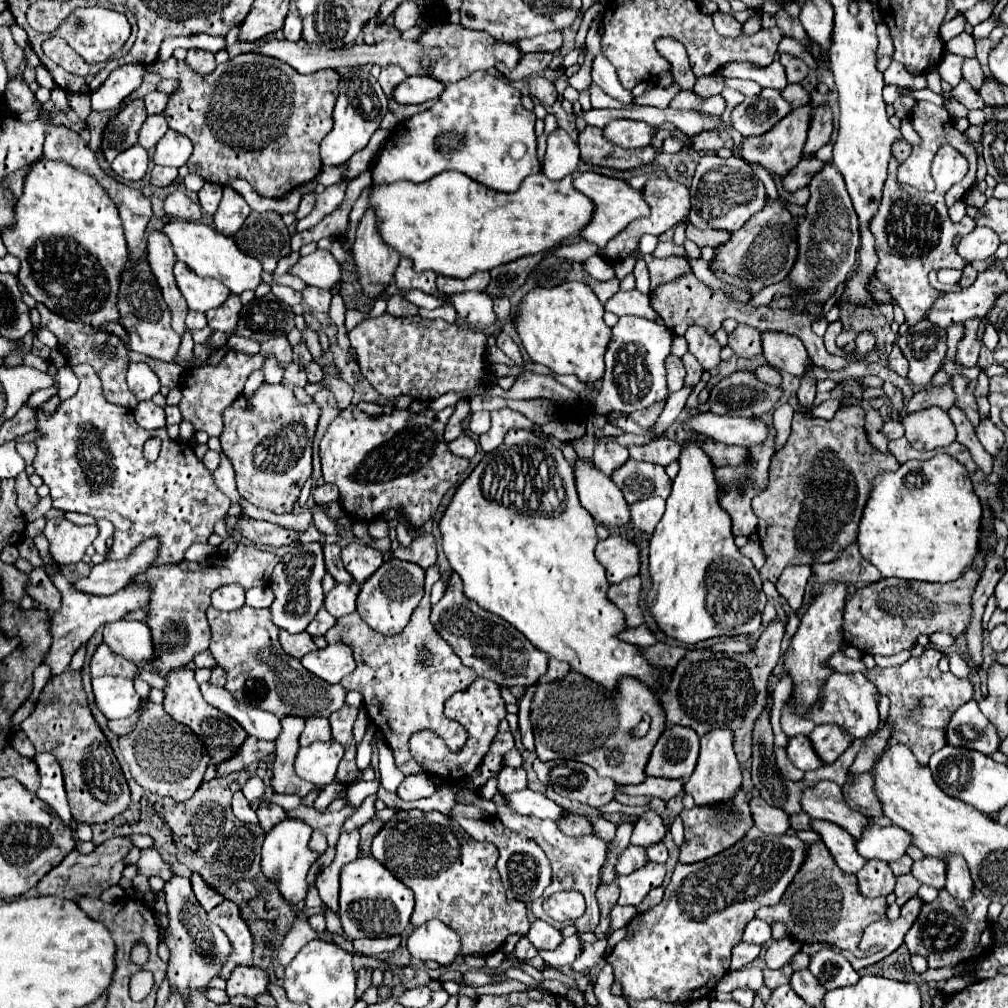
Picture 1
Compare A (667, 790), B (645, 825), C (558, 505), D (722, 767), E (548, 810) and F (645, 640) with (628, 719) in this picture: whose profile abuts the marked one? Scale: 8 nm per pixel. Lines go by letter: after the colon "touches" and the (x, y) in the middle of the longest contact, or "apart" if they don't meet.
A: touches (632, 784)
B: apart
C: touches (618, 683)
D: apart
E: apart
F: apart

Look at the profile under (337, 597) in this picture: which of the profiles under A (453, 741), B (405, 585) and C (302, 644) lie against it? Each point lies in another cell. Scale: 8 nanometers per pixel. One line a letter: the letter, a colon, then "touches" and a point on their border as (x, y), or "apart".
A: touches (347, 615)
B: touches (357, 597)
C: apart

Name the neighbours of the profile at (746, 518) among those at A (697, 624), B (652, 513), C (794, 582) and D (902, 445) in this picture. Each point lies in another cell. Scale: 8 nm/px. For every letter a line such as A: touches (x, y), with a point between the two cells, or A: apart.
A: touches (721, 503)
B: apart
C: apart
D: apart

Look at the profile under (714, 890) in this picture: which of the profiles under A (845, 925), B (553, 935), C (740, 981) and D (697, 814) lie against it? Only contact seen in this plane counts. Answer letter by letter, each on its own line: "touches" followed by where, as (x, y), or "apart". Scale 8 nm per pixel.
A: touches (787, 887)
B: apart
C: touches (721, 979)
D: touches (719, 851)

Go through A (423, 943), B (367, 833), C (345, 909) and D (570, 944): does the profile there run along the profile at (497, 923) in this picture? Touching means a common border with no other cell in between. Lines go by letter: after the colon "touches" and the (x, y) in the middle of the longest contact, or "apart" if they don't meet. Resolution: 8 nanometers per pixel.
A: touches (446, 925)
B: touches (373, 837)
C: touches (400, 881)
D: apart

